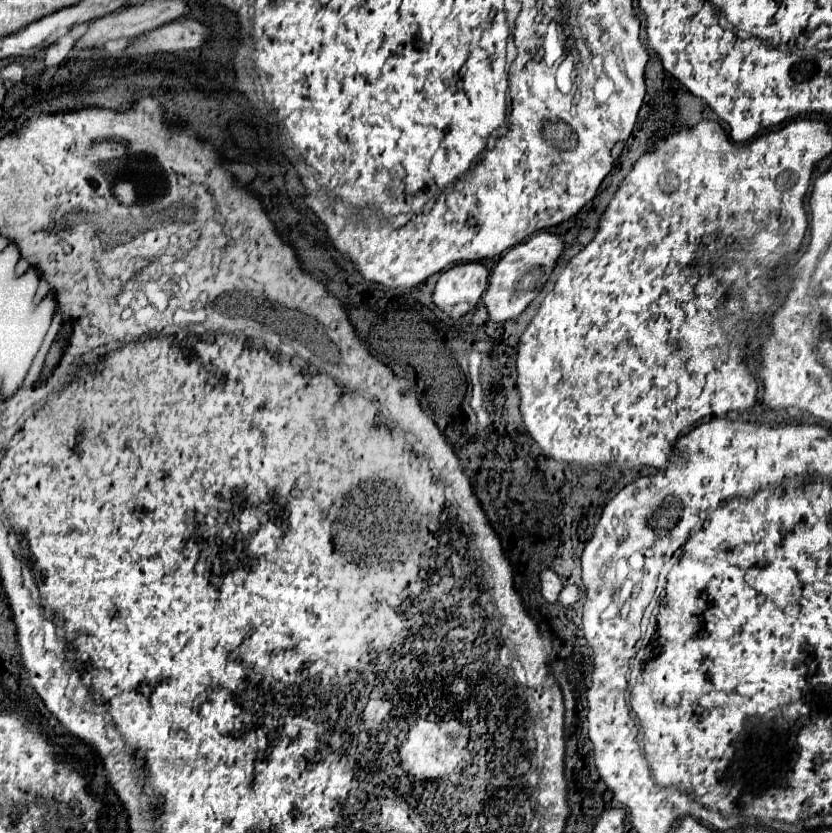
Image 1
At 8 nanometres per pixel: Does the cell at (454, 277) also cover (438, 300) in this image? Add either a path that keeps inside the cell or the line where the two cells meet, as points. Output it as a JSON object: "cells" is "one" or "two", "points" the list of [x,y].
{"cells":"one","points":[[448,284]]}

